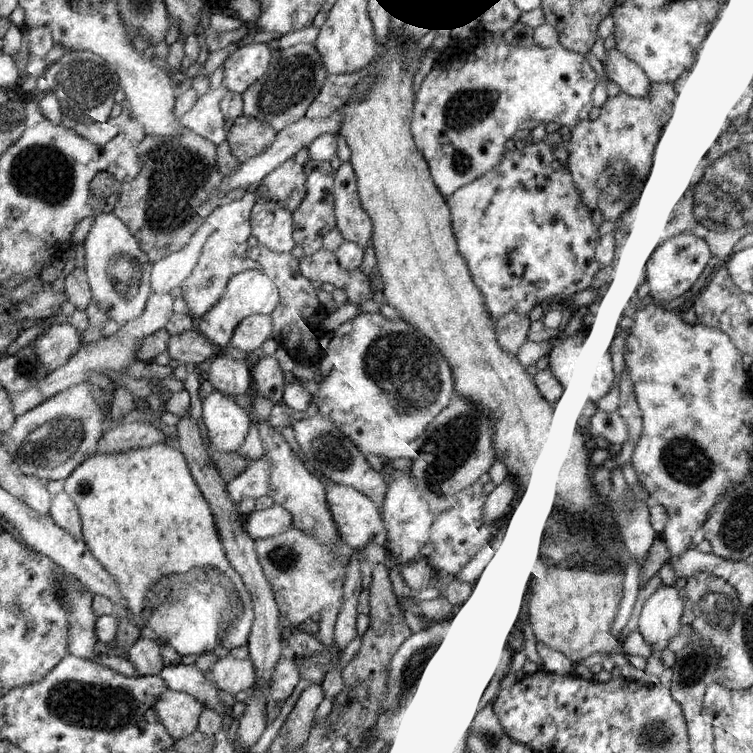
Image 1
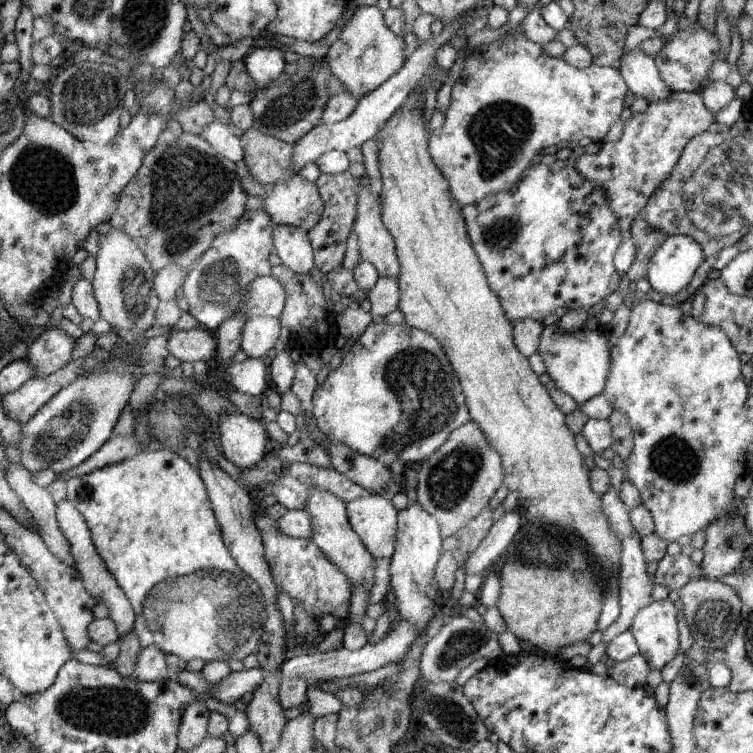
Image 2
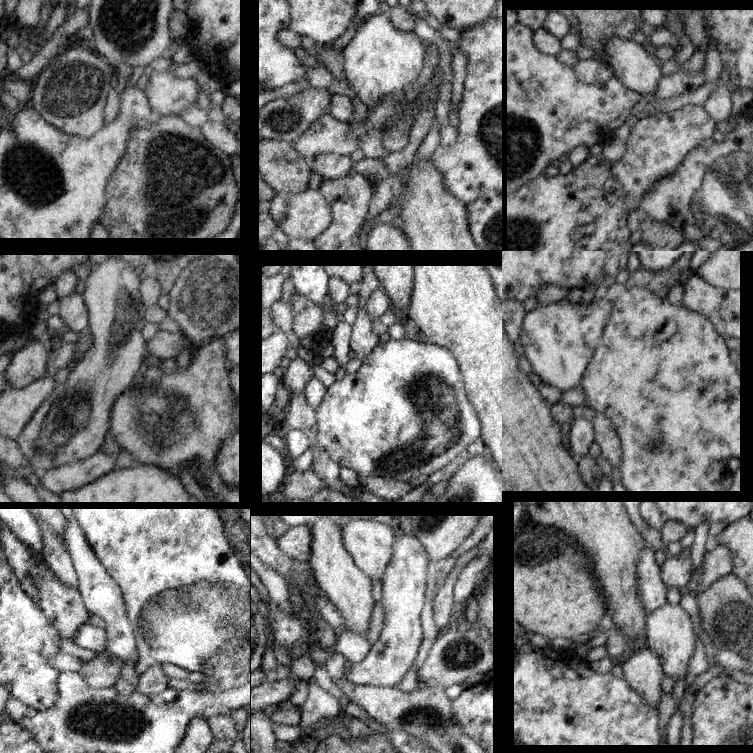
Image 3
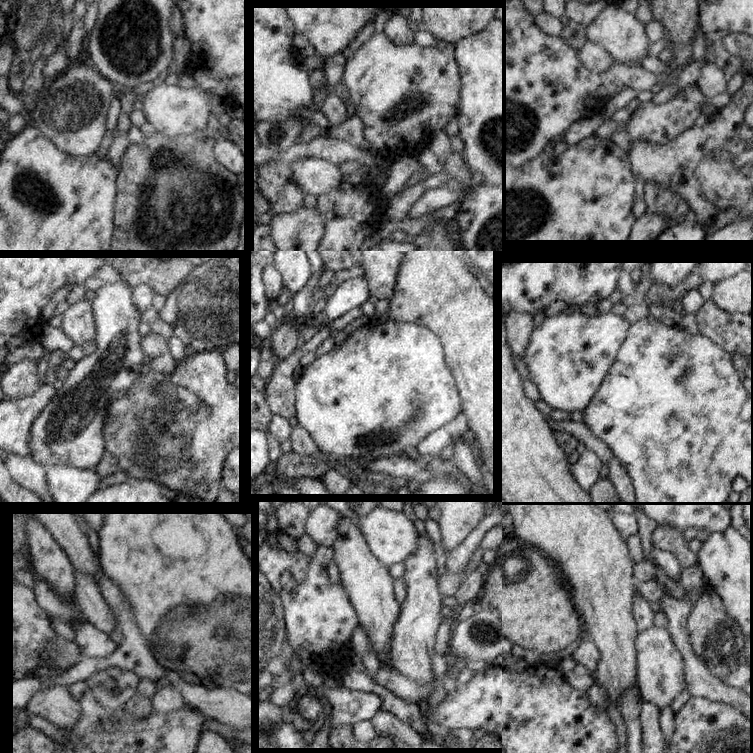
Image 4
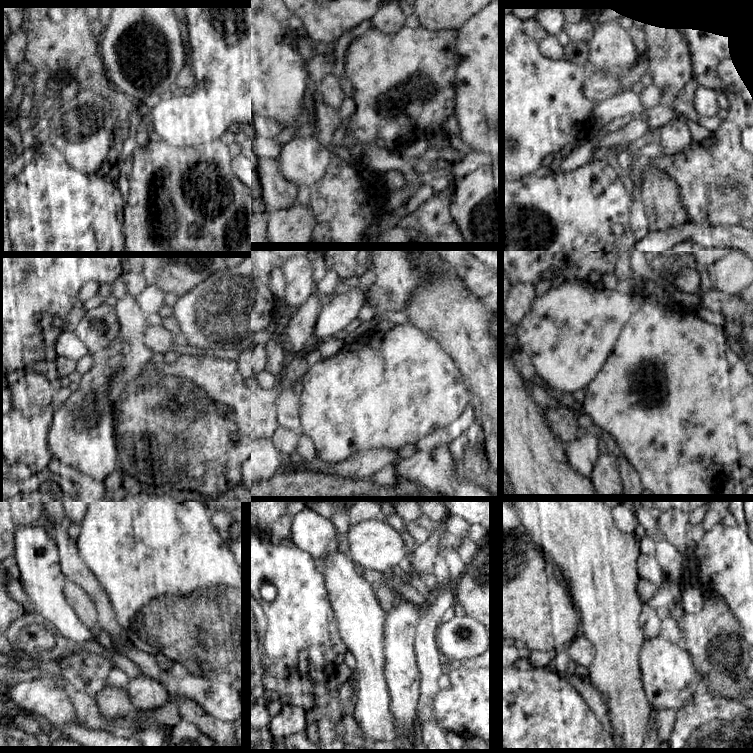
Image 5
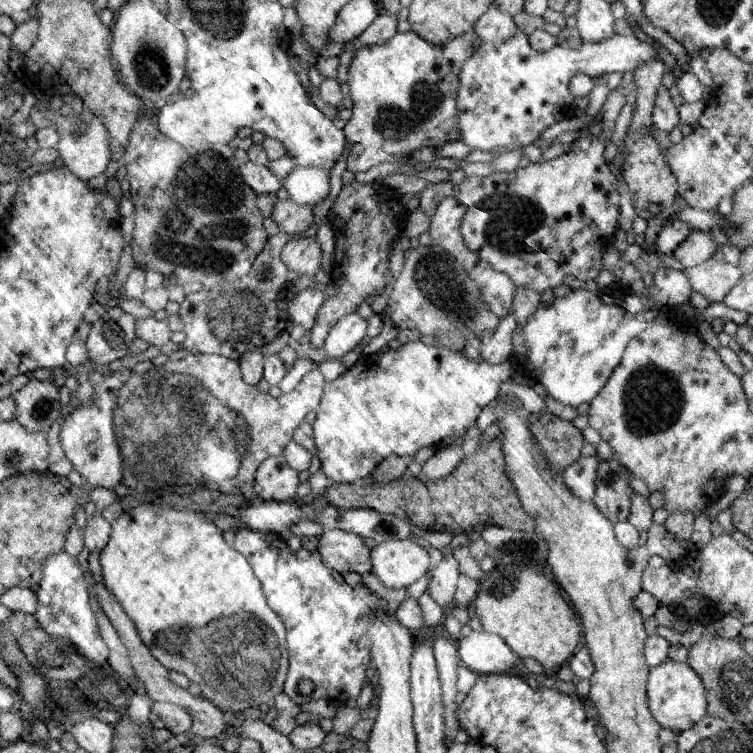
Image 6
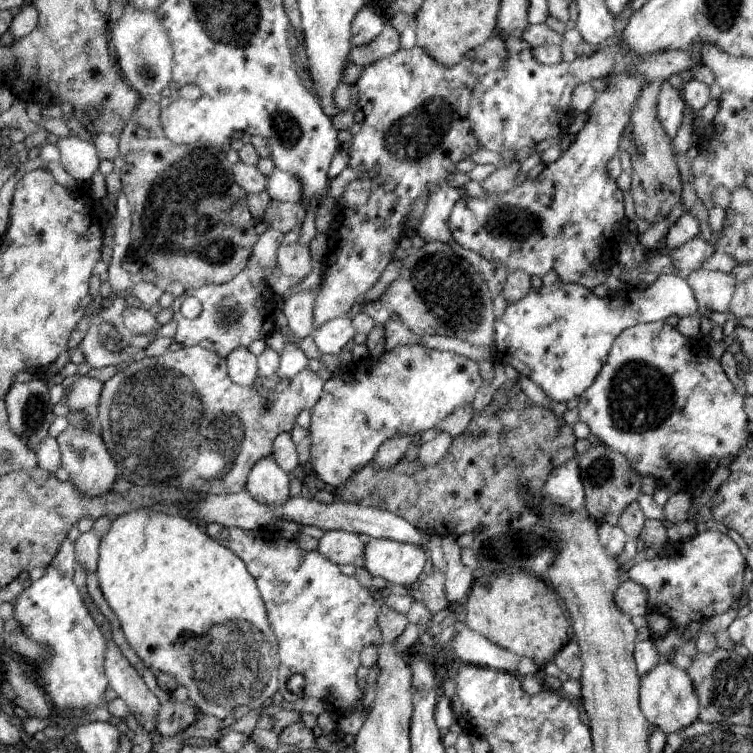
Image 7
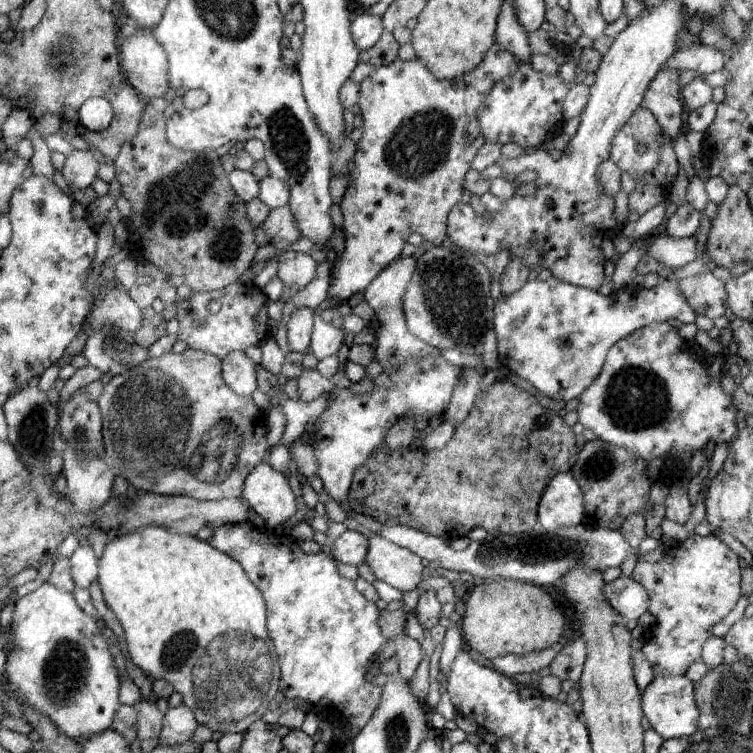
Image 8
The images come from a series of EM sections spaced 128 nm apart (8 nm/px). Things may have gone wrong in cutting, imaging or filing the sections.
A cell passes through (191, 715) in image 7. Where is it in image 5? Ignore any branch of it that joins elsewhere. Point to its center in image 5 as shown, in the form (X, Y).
(146, 694)

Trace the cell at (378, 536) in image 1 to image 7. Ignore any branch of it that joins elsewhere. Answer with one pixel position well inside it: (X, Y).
(399, 563)

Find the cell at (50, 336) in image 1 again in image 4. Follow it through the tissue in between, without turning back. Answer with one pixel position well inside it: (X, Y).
(21, 380)

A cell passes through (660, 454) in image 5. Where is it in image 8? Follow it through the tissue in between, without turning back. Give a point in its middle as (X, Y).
(652, 398)

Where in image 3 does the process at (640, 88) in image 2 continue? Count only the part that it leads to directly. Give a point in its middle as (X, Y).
(630, 63)

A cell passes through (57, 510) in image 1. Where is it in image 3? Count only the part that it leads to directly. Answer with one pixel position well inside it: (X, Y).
(101, 595)

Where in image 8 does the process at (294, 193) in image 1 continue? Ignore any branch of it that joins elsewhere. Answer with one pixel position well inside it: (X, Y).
(296, 270)

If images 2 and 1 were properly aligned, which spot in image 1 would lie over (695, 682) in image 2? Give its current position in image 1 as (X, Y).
(696, 679)

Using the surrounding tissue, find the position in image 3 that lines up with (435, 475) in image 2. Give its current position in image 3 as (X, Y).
(446, 489)

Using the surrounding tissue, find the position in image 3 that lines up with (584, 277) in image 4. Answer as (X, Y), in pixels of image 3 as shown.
(573, 253)

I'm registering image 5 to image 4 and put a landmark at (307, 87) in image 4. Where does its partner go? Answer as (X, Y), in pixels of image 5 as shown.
(300, 71)

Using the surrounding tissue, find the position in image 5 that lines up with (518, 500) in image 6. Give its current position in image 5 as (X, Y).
(511, 485)

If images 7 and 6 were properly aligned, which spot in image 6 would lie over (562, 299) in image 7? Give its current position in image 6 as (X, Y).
(570, 305)

